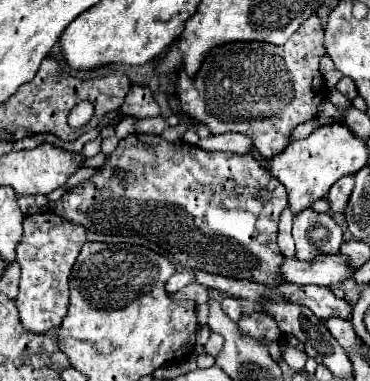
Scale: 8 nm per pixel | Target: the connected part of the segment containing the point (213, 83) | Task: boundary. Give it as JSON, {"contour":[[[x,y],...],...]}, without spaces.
{"contour":[[[310,16],[284,46],[254,42],[214,48],[206,56],[196,78],[186,76],[186,72],[178,74],[178,98],[182,104],[182,112],[192,120],[204,124],[212,134],[240,132],[248,136],[254,148],[264,158],[272,158],[288,146],[290,134],[298,124],[318,116],[318,106],[326,96],[324,78],[318,70],[318,62],[324,54],[324,28],[318,16]]]}

